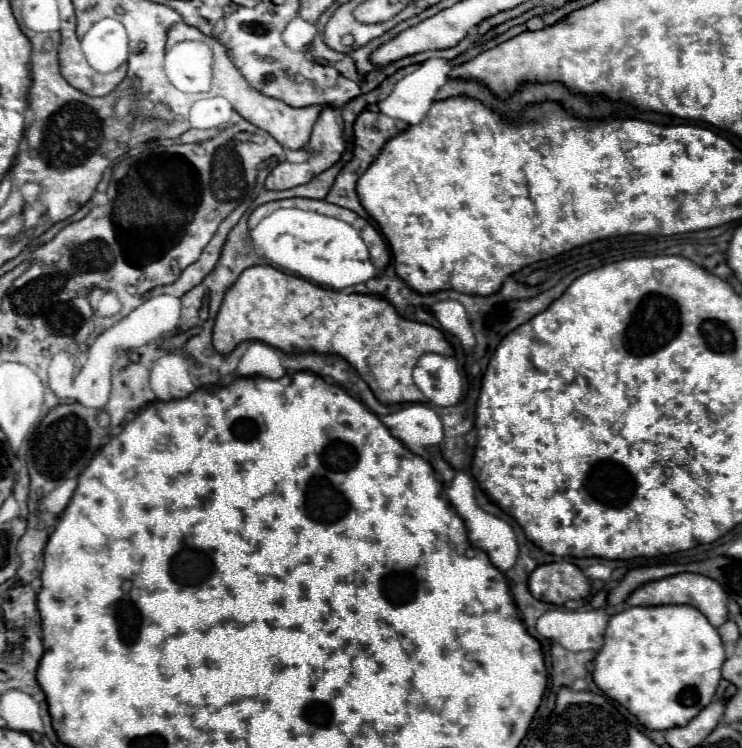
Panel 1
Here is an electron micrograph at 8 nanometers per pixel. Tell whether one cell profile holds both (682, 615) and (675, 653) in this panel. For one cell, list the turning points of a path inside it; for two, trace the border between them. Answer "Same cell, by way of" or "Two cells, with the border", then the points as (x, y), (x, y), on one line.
Same cell, by way of (676, 635)

